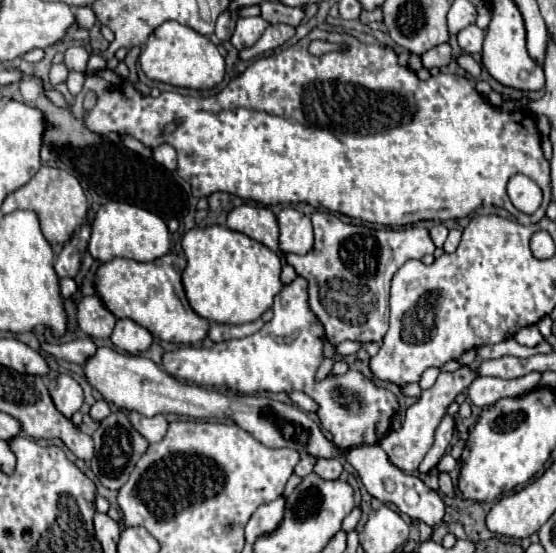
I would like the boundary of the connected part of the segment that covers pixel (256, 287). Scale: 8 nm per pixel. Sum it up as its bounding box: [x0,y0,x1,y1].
[183,226,281,324]

